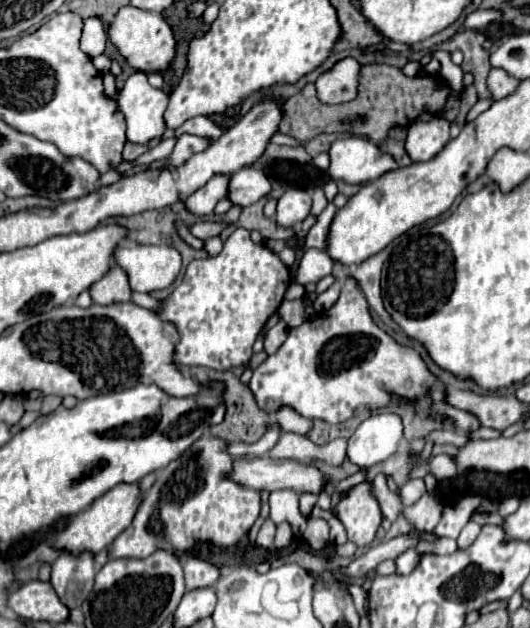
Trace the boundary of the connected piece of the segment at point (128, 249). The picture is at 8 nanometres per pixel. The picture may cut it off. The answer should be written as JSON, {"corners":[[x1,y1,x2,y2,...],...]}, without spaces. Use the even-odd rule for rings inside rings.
{"corners":[[121,241,115,247,113,261,127,273,131,291,141,293,169,287,181,269,181,255,177,249,133,241]]}

